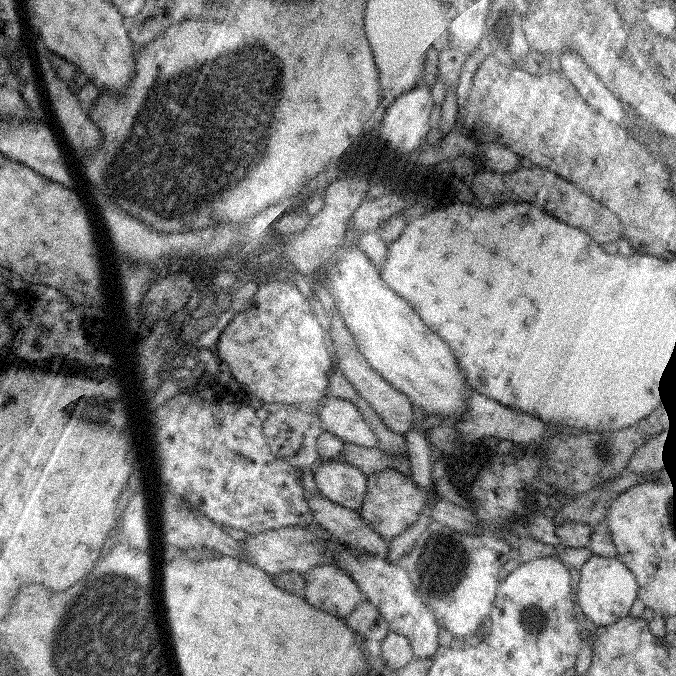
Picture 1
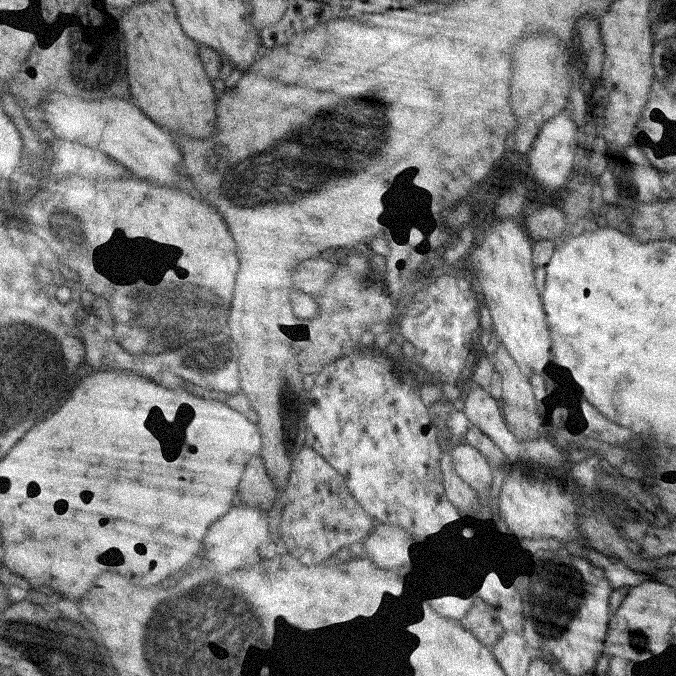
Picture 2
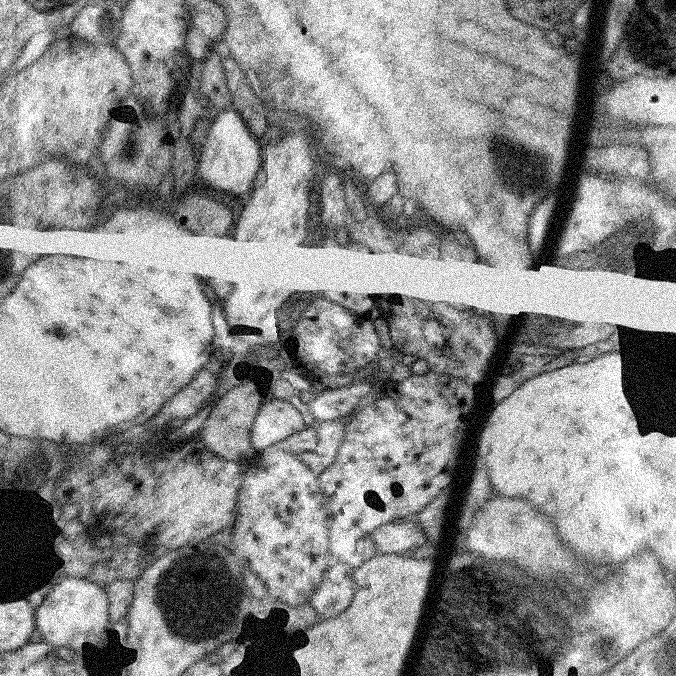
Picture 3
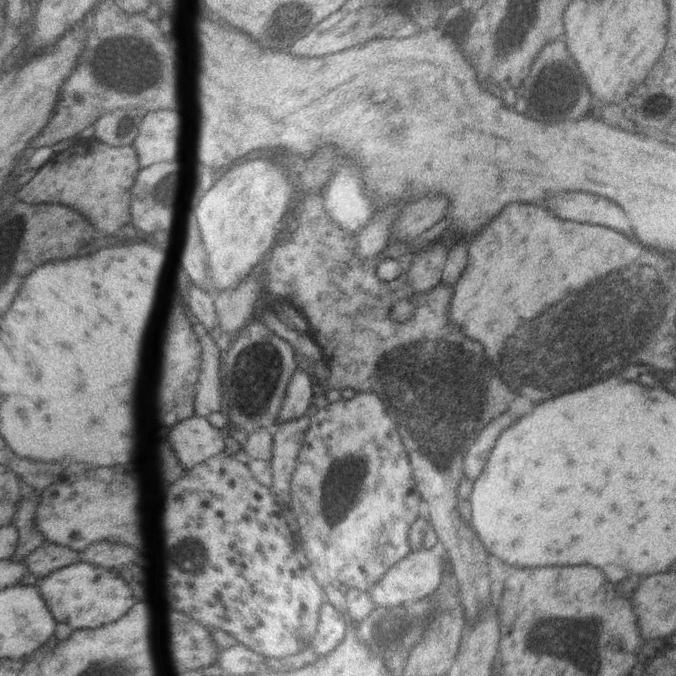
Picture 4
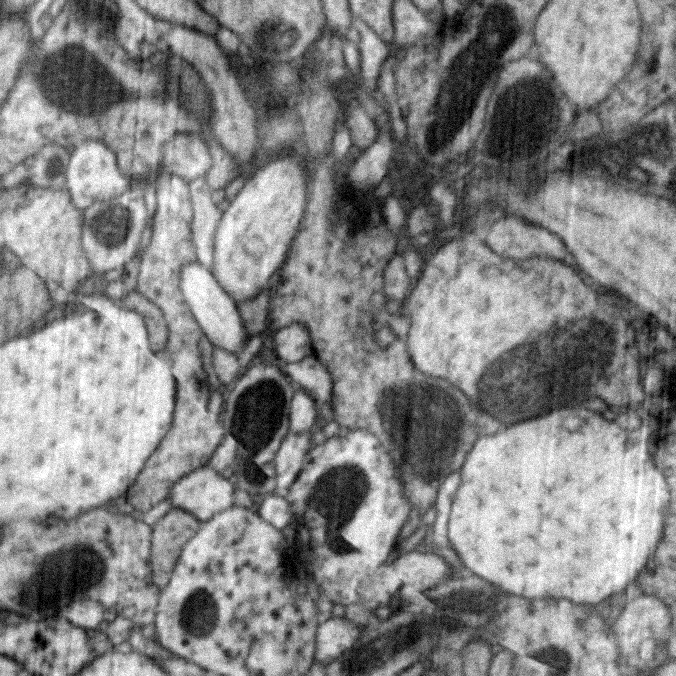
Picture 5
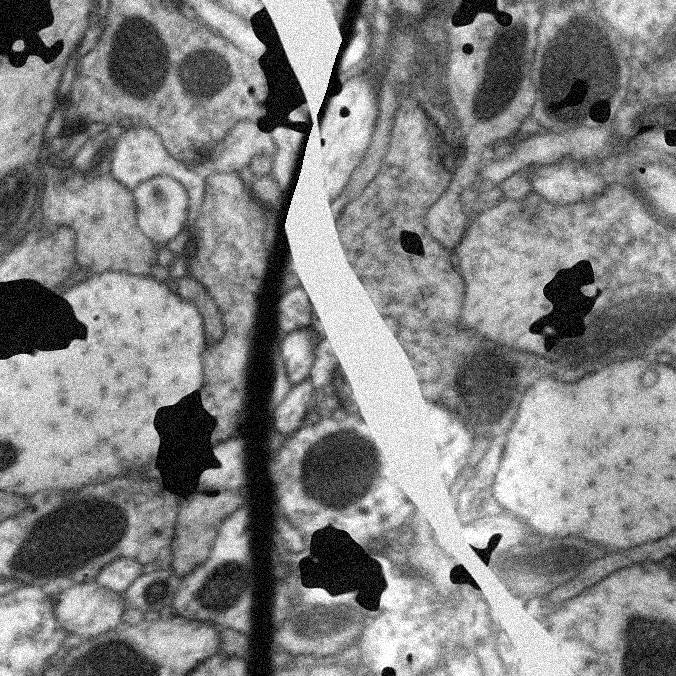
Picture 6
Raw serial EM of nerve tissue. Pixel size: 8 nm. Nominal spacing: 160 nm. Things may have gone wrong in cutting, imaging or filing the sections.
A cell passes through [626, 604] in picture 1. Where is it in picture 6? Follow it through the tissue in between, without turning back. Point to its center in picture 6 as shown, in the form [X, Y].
[0, 653]

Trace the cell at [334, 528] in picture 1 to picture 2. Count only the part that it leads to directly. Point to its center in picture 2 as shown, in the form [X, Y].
[460, 495]

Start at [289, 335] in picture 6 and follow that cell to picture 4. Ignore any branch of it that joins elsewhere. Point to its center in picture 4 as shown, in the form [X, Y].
[299, 399]

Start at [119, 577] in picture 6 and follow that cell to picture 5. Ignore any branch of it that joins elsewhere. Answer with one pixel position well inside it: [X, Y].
[89, 615]

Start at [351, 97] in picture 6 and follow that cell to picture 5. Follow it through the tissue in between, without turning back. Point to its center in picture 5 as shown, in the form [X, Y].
[257, 230]

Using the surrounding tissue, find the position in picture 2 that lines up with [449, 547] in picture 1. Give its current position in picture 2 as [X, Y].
[570, 562]

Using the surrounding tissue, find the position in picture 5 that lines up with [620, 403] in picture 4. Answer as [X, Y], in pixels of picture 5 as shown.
[568, 437]

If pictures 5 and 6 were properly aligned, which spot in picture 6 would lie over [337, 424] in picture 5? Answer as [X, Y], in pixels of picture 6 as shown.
[322, 395]

